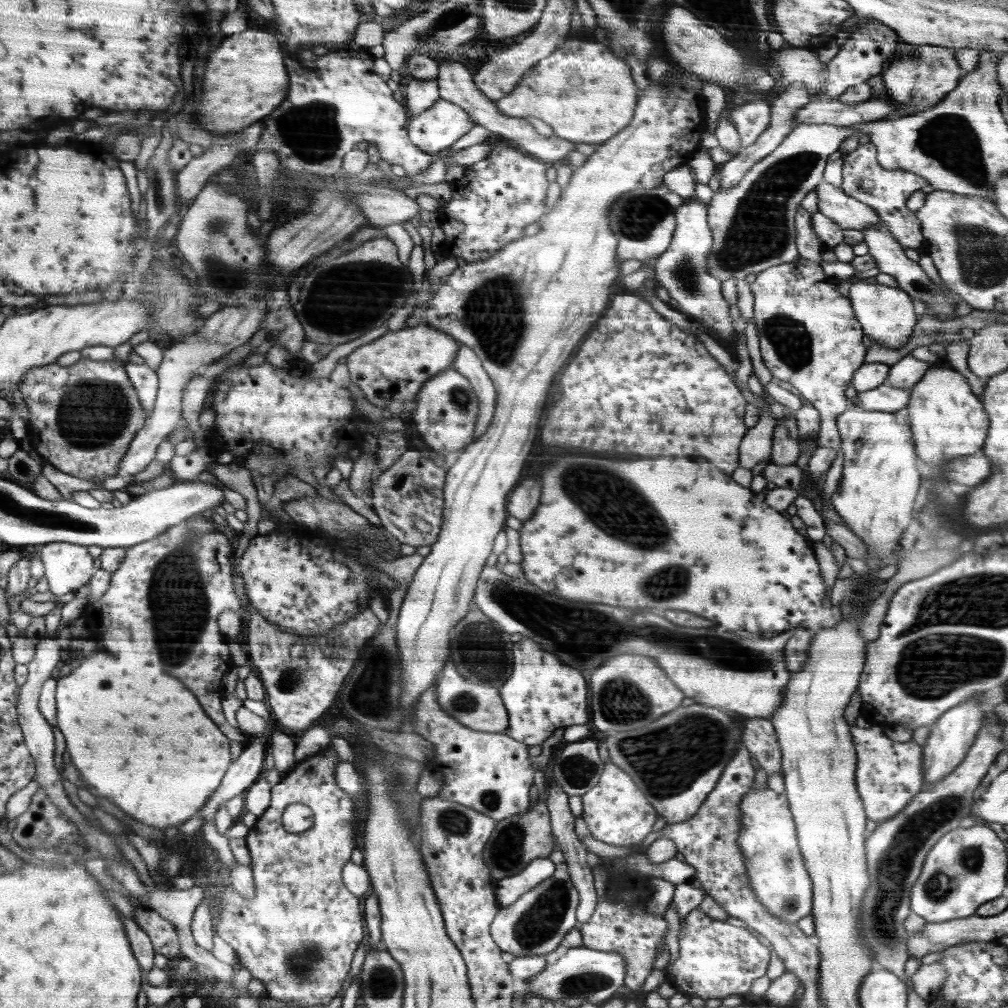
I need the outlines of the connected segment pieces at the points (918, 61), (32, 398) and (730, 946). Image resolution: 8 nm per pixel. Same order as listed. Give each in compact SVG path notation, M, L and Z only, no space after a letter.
M906 42L903 44L907 49L912 48L912 51L908 51L908 55L896 58L886 71L880 73L886 88L885 98L896 103L899 116L914 115L934 107L951 90L959 86L960 79L964 76L964 70L956 61L954 49L932 44L910 45Z
M82 357L70 366L56 363L32 368L20 390L30 411L29 437L34 442L34 449L60 471L87 480L93 480L94 477L116 479L124 457L149 420L148 410L142 404L126 365L112 360L98 361Z
M693 908L682 925L682 935L679 938L679 956L668 970L668 980L676 989L676 992L689 997L700 997L705 1000L708 998L726 998L732 994L744 994L750 990L752 982L762 978L766 974L766 966L770 962L770 950L758 942L744 927L732 928L732 924L724 920L714 919L700 908Z

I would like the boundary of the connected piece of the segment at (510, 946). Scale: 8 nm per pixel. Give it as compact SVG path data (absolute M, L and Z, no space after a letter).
M558 863L551 878L532 888L517 903L500 908L491 924L491 936L504 952L510 952L515 957L546 955L576 926L578 904L579 894L574 888L567 864Z

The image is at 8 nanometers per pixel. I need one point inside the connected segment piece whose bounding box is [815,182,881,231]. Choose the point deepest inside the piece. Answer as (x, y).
(847, 212)

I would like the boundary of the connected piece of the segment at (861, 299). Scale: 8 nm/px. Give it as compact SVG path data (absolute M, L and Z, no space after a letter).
M859 281L852 284L849 296L856 316L859 317L860 324L863 324L864 332L868 333L874 343L896 349L902 348L909 341L910 333L914 331L914 325L920 315L906 292L884 284L866 284Z

